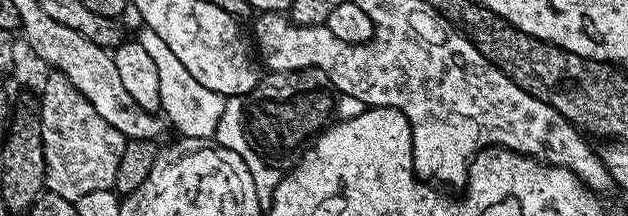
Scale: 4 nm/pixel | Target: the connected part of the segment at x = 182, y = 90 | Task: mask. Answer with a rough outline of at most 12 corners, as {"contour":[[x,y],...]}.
{"contour":[[143,27],[157,64],[159,106],[184,140],[214,140],[228,100],[189,77],[169,45]]}

